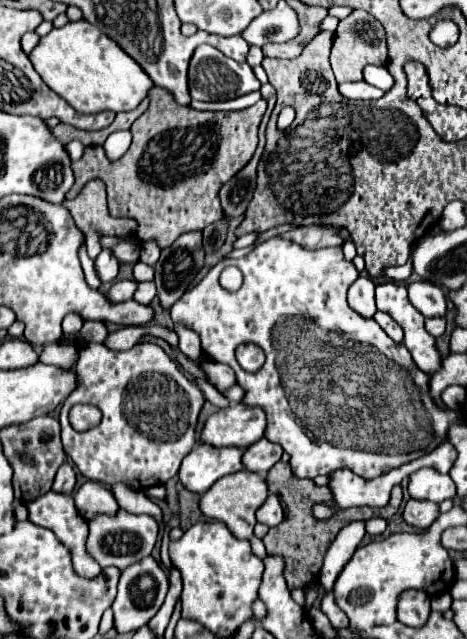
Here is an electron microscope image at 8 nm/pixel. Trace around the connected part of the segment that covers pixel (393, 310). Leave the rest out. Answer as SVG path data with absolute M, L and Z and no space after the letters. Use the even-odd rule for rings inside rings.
M384 282L376 286L378 310L390 314L404 330L404 346L410 350L416 366L422 372L434 372L440 364L440 354L434 346L434 338L424 328L424 316L414 310L408 300L406 286L396 282Z

